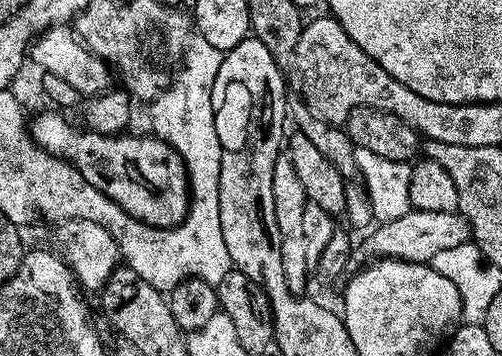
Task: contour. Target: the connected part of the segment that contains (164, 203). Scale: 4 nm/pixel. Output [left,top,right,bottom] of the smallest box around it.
[30,111,189,227]

